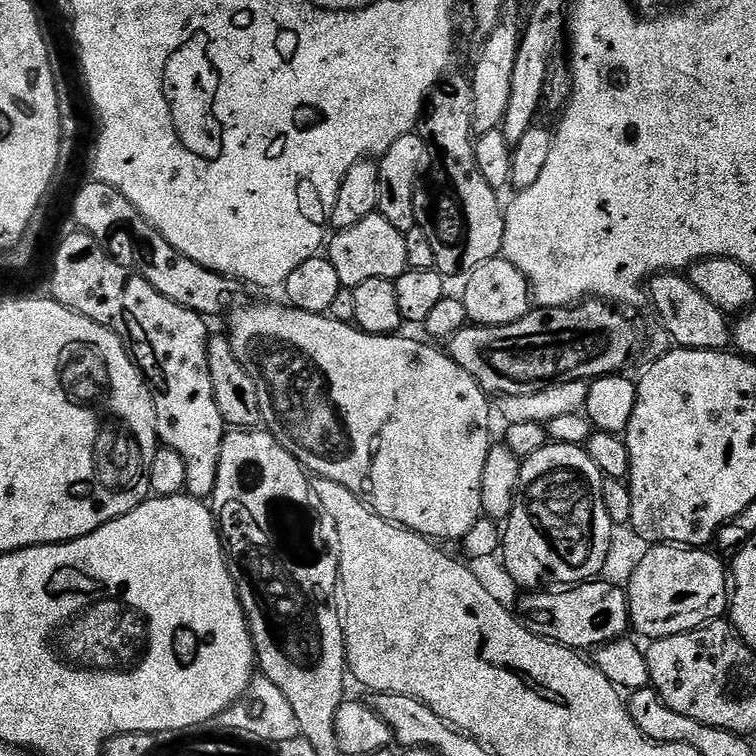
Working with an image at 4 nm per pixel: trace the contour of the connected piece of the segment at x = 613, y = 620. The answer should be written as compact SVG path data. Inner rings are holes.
M596 578L563 590L528 590L523 595L518 600L518 612L528 627L564 648L595 650L611 640L621 639L630 628L628 594L618 583Z

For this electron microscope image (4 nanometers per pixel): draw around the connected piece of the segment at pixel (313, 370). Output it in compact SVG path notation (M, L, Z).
M279 303L244 304L241 308L233 307L226 316L226 335L234 350L234 358L238 358L246 374L254 378L263 427L271 432L272 437L313 477L338 482L338 486L346 486L346 490L350 490L359 500L363 500L382 519L399 524L401 528L409 528L419 536L429 537L436 542L463 541L464 535L482 518L482 470L486 470L488 451L494 446L492 432L488 429L489 397L479 382L470 374L466 374L466 370L462 370L462 366L458 366L458 362L454 362L447 351L440 349L439 352L438 349L431 348L436 347L431 343L419 344L416 340L407 340L404 334L371 336L352 324L343 324L332 319L331 315L310 314L287 303Z

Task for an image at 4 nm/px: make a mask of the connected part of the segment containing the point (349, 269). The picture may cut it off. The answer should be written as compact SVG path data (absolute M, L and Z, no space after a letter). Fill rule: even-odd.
M379 211L371 212L366 218L362 218L358 226L339 229L335 235L327 241L326 259L338 273L338 282L342 288L357 288L362 286L362 282L370 282L370 278L394 282L409 269L404 233L390 226L390 222L386 222L386 218L380 215Z

